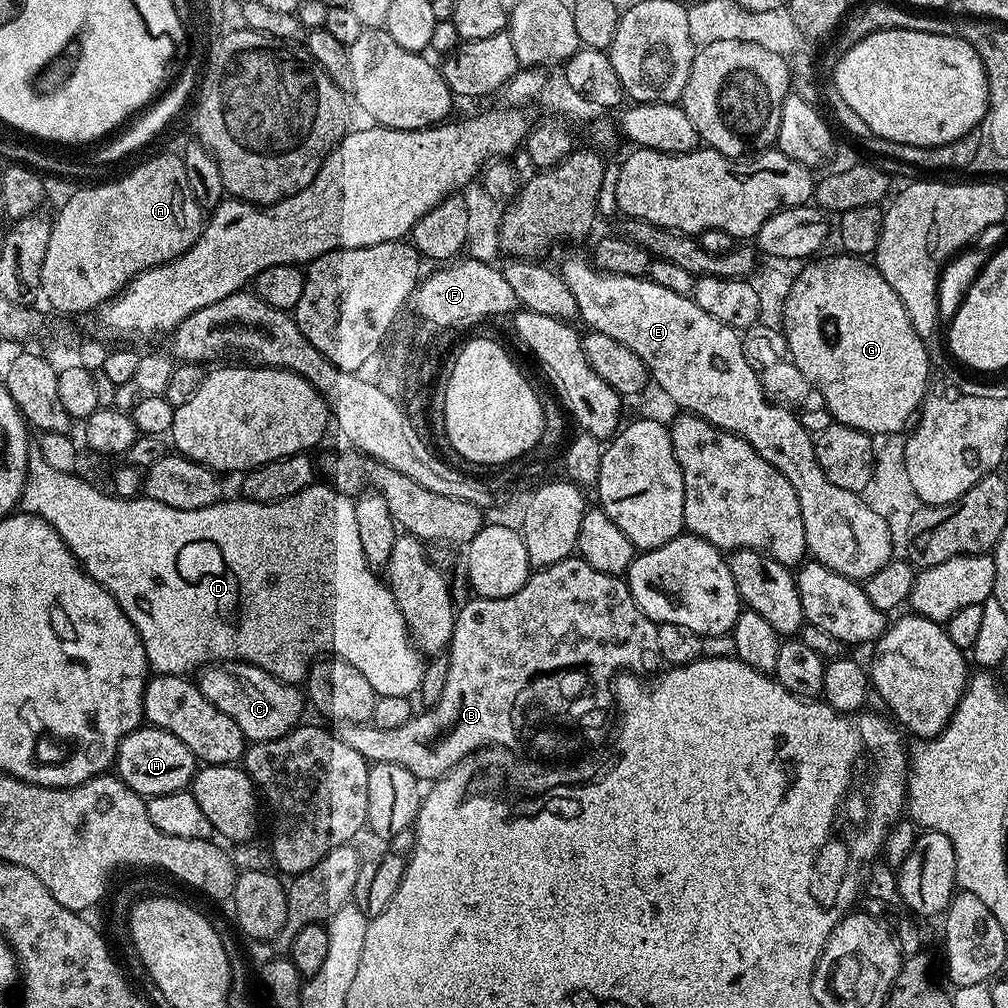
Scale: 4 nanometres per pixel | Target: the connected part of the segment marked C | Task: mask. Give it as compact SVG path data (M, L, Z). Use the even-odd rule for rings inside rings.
M213 662L199 669L198 687L200 693L222 714L230 714L238 722L245 741L277 740L291 732L301 723L300 715L306 708L306 696L297 685L284 684L266 670L253 664L239 662Z

